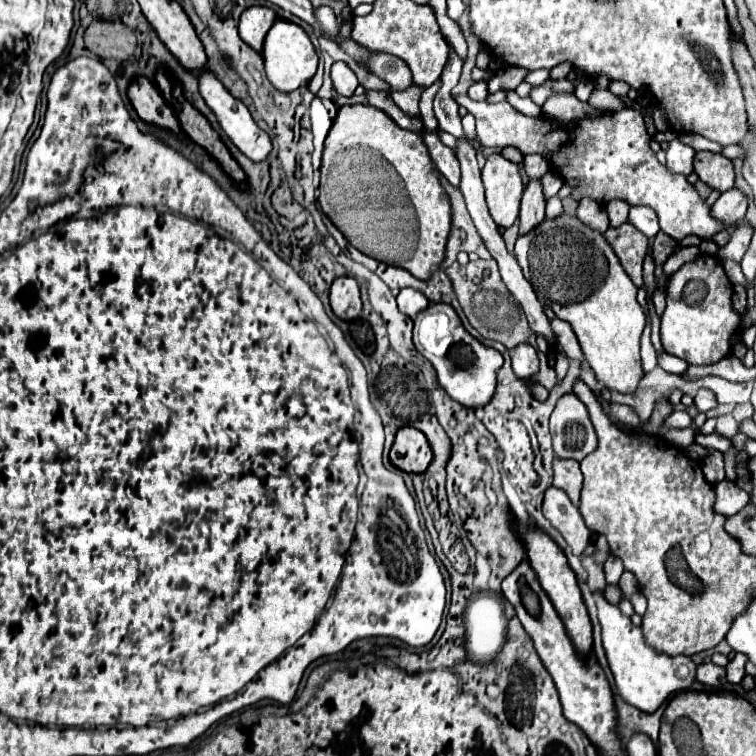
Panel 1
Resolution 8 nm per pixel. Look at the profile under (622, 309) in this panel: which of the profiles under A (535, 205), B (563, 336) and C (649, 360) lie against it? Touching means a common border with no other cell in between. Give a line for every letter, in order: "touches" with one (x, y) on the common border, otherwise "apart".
A: touches (533, 229)
B: touches (574, 333)
C: touches (640, 348)

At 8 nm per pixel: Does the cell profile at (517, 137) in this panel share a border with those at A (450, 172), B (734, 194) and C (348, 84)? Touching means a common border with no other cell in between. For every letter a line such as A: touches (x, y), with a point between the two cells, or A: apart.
A: apart
B: touches (721, 219)
C: apart

